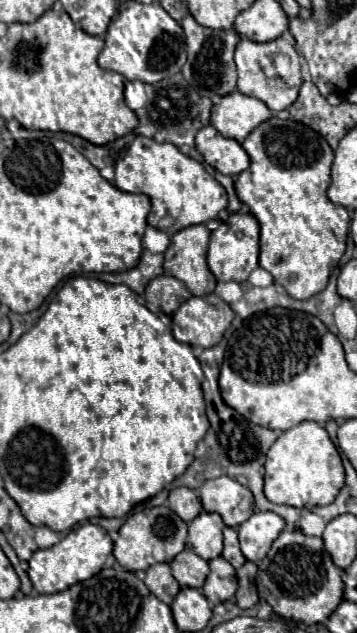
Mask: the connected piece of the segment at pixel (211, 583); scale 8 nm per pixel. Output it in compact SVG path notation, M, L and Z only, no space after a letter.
M222 556L214 558L210 562L210 574L202 588L202 594L208 598L212 606L216 606L220 602L230 600L236 594L236 588L238 588L236 572L230 566L230 562L226 562Z

